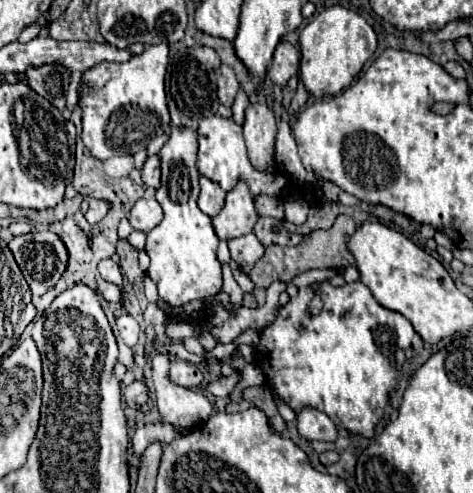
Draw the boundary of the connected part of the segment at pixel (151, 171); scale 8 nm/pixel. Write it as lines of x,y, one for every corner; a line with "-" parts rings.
149,155
143,169
141,169
141,175
143,175
143,181
145,185
157,189
159,187
159,177
161,177
161,165
159,165
159,155

